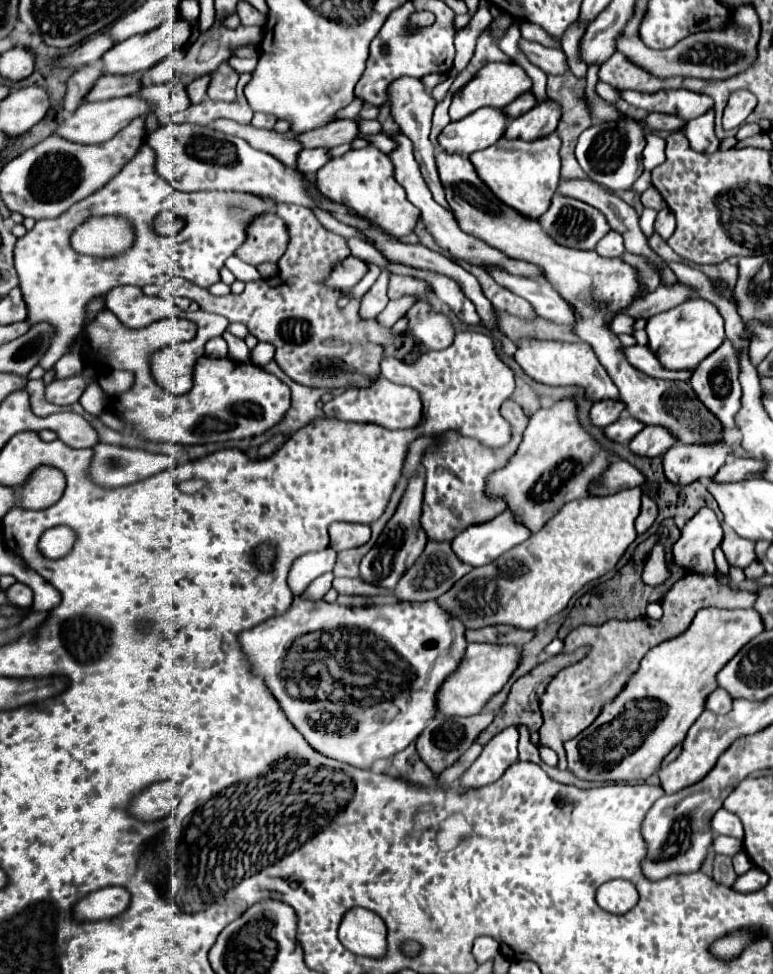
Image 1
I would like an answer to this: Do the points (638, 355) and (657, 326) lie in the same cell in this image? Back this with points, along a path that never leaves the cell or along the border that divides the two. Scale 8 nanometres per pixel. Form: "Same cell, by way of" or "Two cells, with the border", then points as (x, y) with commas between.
Two cells, with the border (647, 346), (654, 352), (658, 362), (666, 370), (692, 370)

